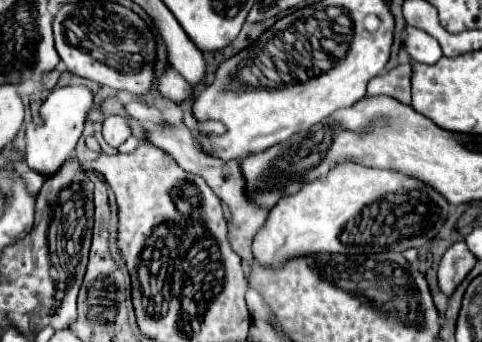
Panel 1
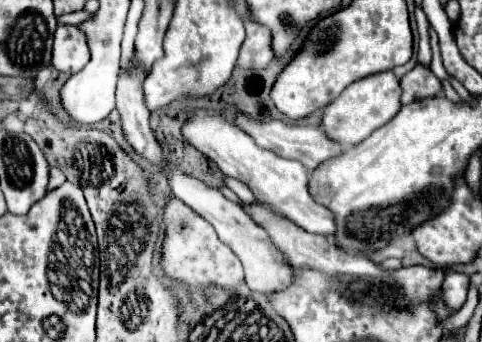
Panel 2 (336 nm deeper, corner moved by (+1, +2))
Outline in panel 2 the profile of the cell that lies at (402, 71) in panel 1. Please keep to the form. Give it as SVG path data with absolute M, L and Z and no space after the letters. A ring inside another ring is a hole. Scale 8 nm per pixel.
M417 64L411 72L407 72L401 78L401 88L403 88L401 102L409 104L415 100L437 96L441 92L441 82L431 72L431 68L423 68L423 64Z

